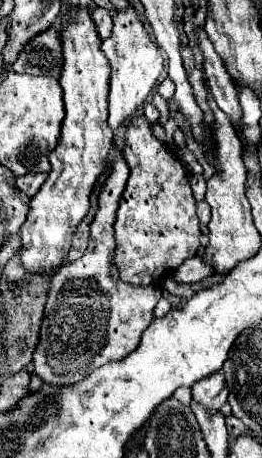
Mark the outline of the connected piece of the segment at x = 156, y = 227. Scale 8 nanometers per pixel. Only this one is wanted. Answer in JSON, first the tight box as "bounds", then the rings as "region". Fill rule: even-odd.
{"bounds":[114,115,200,285],"region":[[[134,115],[126,129],[124,157],[130,165],[130,179],[116,211],[114,265],[124,283],[160,285],[166,273],[171,274],[182,261],[194,257],[200,247],[196,199],[192,197],[186,165],[152,135],[150,121],[144,115]]]}

